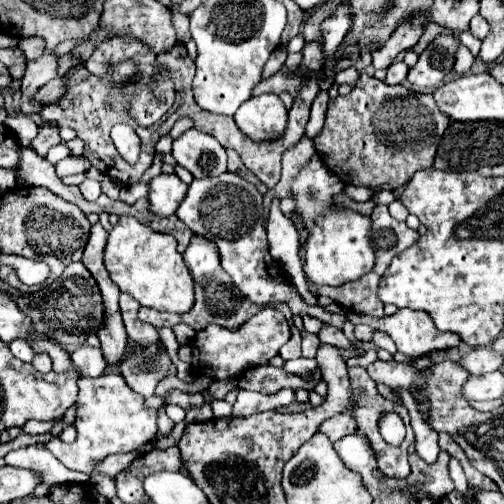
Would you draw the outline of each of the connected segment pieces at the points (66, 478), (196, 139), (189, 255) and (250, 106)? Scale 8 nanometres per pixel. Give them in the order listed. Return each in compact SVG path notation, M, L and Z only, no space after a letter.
M26 446L20 450L12 450L6 454L6 464L38 472L44 484L90 484L84 474L68 470L62 462L54 458L52 452L42 446Z
M194 128L172 142L172 156L194 178L220 176L226 170L226 150L216 138Z
M194 234L186 252L184 252L184 262L190 268L190 274L194 278L196 300L194 300L192 310L186 312L186 314L162 314L162 312L156 312L156 310L150 310L150 308L140 308L138 310L138 320L146 322L146 324L152 324L156 328L174 326L174 324L180 324L180 322L184 322L184 324L188 324L196 330L204 330L208 324L220 324L224 328L240 328L242 326L242 310L250 310L250 302L242 296L242 292L238 288L232 286L230 276L222 270L220 254L218 254L216 244L212 244L204 236Z
M276 94L252 96L234 114L236 126L252 140L272 140L284 132L288 112Z

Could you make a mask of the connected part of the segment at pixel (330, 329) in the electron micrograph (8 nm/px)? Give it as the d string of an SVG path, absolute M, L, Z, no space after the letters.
M324 326L320 332L318 332L318 338L326 344L332 344L332 346L338 346L338 348L354 348L342 334L342 330L334 328L334 326Z

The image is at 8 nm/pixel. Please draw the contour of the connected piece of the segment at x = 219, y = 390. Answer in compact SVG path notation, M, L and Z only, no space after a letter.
M216 380L210 384L210 392L216 400L222 400L234 388L238 388L238 380Z

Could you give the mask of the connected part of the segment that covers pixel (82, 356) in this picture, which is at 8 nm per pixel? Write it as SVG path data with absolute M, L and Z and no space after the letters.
M82 344L72 352L72 362L76 364L76 368L80 368L80 372L84 372L84 376L100 376L108 366L102 348L88 344Z

